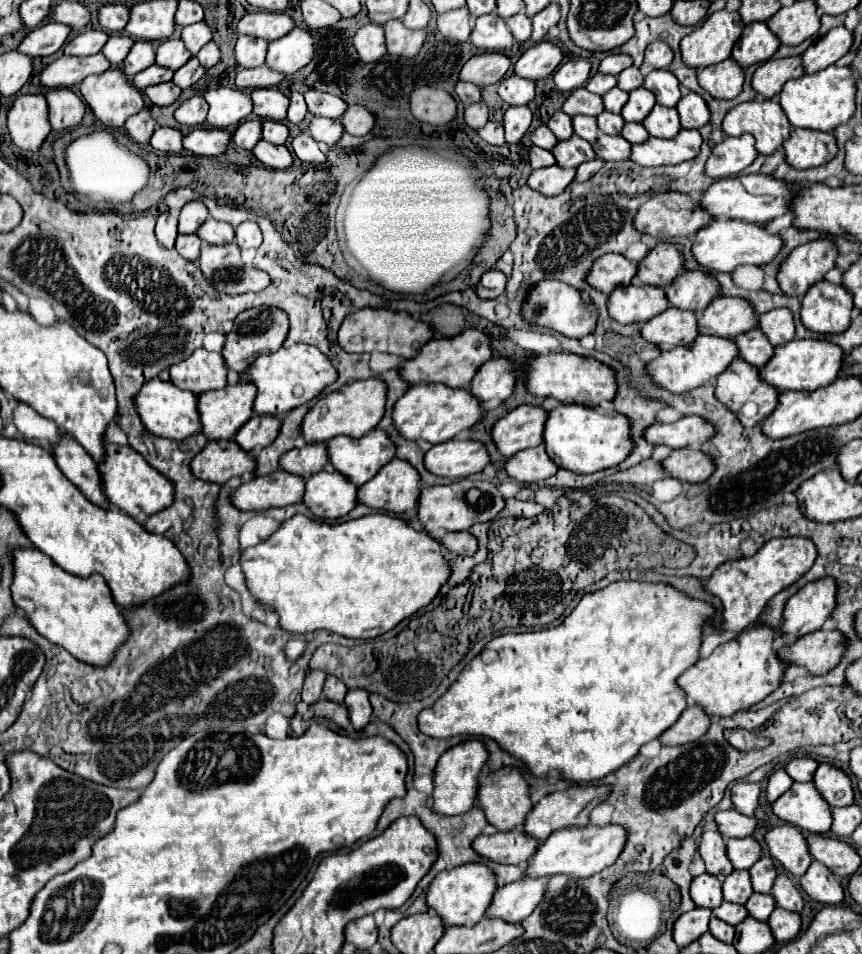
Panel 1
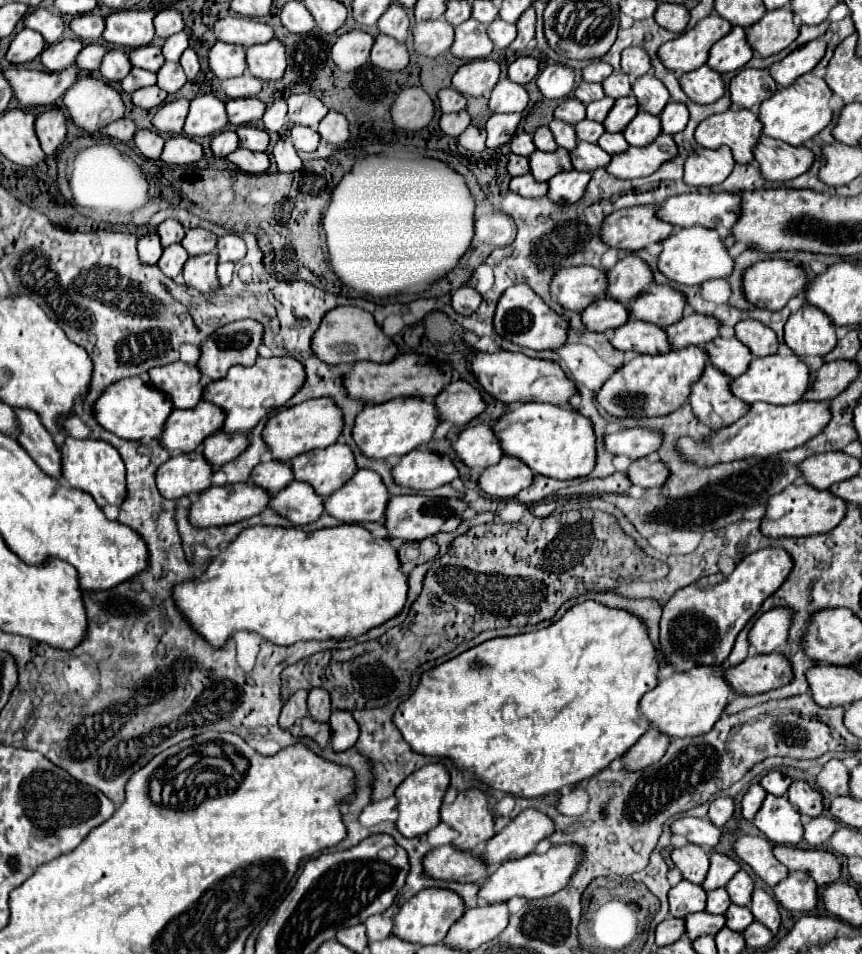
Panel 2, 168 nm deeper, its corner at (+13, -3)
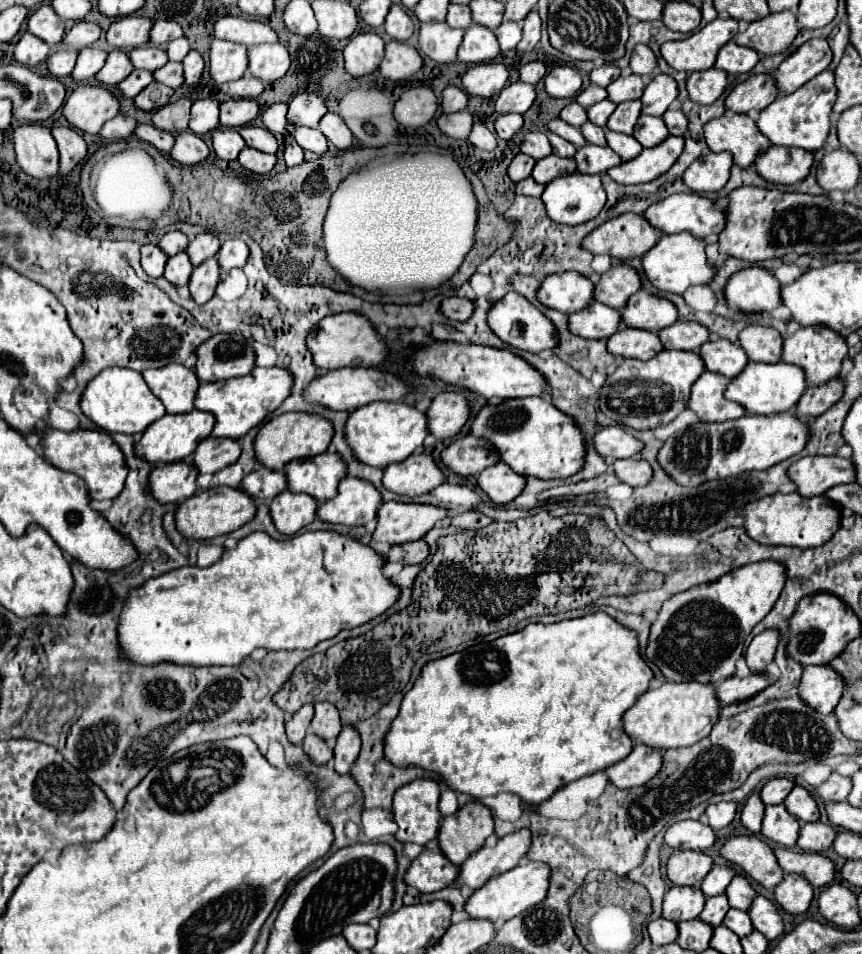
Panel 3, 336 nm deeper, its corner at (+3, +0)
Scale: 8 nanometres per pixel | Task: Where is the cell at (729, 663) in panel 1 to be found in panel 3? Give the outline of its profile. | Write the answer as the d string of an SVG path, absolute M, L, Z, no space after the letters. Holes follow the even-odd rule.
M665 682L655 690L647 690L643 698L623 714L623 730L633 738L633 742L641 742L655 750L693 746L711 732L719 718L719 710L713 684Z

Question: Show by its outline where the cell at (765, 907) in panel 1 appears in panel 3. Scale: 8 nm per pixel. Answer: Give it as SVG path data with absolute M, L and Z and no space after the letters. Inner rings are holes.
M731 908L731 910L727 912L723 924L725 924L729 930L733 930L739 938L743 938L743 936L747 936L747 934L753 932L753 924L751 924L749 914L747 914L747 912L741 912L741 910L733 910L733 908Z

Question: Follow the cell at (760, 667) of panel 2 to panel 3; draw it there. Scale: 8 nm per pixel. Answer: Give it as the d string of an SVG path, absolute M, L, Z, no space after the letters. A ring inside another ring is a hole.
M749 674L745 678L731 676L731 678L715 684L715 694L717 694L717 700L721 706L729 706L735 702L749 700L751 696L755 696L757 692L761 692L767 686L769 684L765 680L765 674Z

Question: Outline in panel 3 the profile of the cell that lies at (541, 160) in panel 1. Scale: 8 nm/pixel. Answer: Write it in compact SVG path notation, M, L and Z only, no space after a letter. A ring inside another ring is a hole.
M517 154L517 156L513 158L513 162L509 164L507 174L509 174L509 178L511 178L513 182L521 182L521 180L525 180L525 178L531 176L533 166L535 166L535 160L533 160L533 158L529 158L527 154Z

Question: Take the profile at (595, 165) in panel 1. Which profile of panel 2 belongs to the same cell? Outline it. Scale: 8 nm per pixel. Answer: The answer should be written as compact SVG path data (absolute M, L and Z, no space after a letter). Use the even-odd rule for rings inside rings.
M575 169L573 171L563 171L549 181L549 193L547 195L555 203L571 205L571 203L581 199L589 179L591 179L591 173L583 173L583 171L575 171Z

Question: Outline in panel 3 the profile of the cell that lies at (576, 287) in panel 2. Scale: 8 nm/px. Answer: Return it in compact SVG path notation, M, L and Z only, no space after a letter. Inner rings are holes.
M577 272L549 274L537 290L537 300L547 308L573 314L593 300L593 284Z

